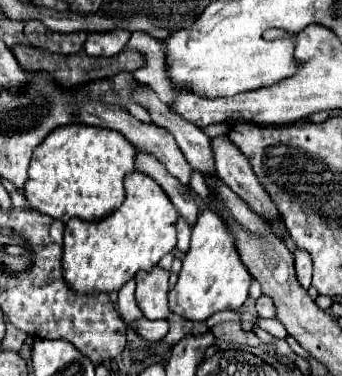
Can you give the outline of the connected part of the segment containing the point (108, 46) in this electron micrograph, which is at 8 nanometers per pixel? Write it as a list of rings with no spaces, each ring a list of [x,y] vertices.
[[[107,31],[107,33],[89,33],[87,41],[85,41],[85,53],[91,57],[99,57],[99,55],[115,55],[119,53],[127,41],[129,41],[127,31]]]

